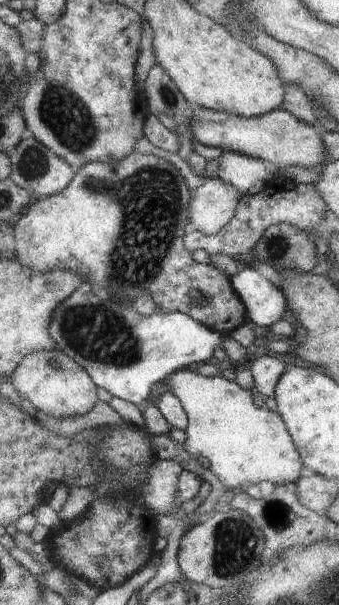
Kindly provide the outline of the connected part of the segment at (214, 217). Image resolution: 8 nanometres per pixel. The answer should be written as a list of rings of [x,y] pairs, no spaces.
[[[217,176],[206,178],[195,191],[190,206],[192,229],[219,234],[238,215],[242,192]]]

